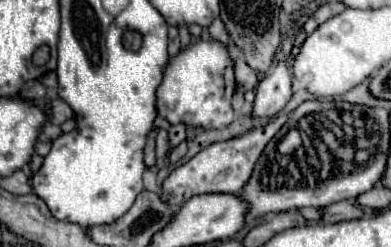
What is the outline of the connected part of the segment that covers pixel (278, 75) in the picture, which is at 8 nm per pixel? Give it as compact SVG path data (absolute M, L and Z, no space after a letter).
M278 62L256 88L254 116L274 118L292 98L292 68L288 62Z

